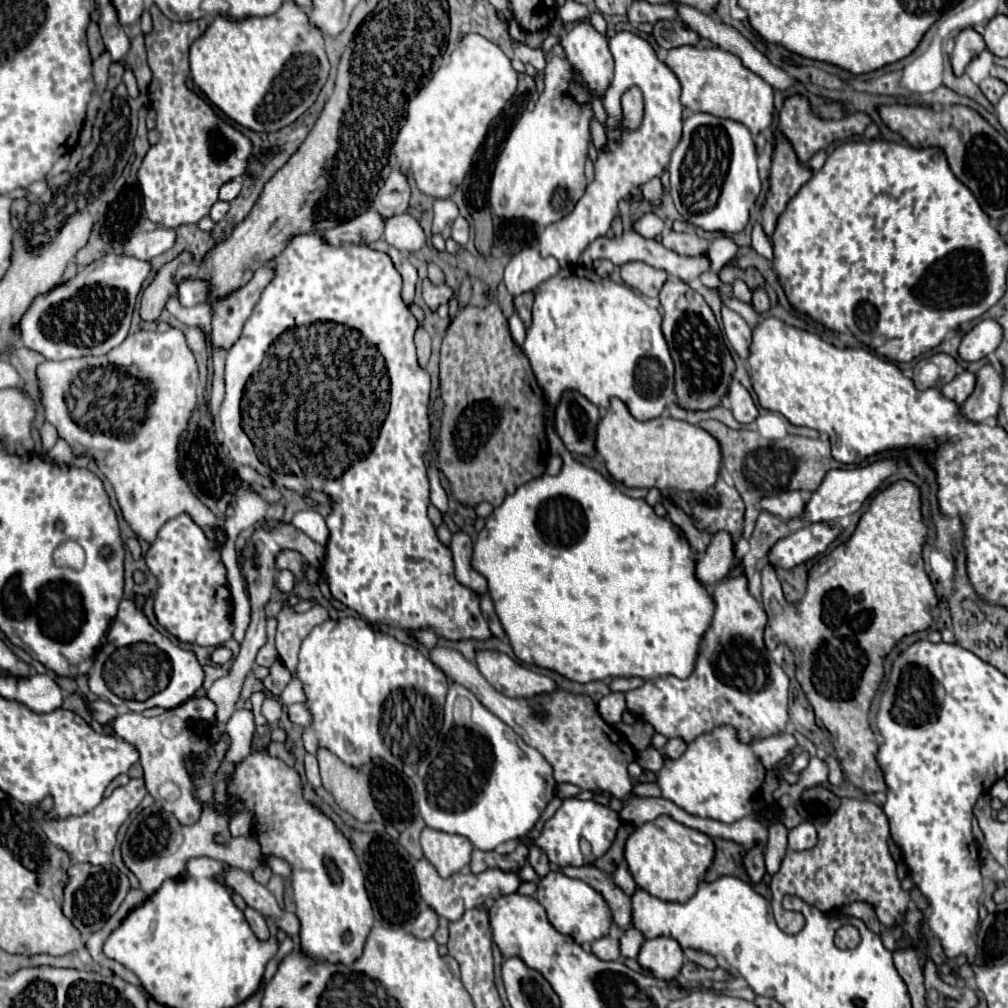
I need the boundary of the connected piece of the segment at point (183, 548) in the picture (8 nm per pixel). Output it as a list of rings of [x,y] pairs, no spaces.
[[[180,514],[172,520],[168,520],[160,530],[156,540],[150,544],[146,552],[146,564],[150,572],[158,580],[158,590],[156,590],[156,600],[154,600],[154,614],[158,624],[174,634],[180,642],[192,644],[192,646],[222,646],[226,640],[232,638],[234,624],[232,624],[232,594],[226,582],[226,566],[220,560],[220,548],[224,546],[226,536],[216,530],[214,540],[210,540],[204,530],[188,516]]]

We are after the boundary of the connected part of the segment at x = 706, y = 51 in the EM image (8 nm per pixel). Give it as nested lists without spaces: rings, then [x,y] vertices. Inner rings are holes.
[[[680,46],[668,50],[664,64],[676,74],[682,84],[682,104],[692,112],[706,112],[718,118],[730,118],[744,124],[752,136],[772,124],[774,90],[758,74],[744,68],[740,58],[722,48]]]

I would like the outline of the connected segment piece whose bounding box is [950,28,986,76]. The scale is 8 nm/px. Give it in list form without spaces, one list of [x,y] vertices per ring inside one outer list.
[[[964,28],[956,36],[956,46],[954,46],[954,52],[950,56],[956,76],[964,74],[964,68],[968,66],[972,56],[978,56],[984,48],[986,48],[986,44],[984,44],[982,36],[974,28]]]

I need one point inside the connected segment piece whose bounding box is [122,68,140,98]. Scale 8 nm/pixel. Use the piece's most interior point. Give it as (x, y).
(128, 78)

